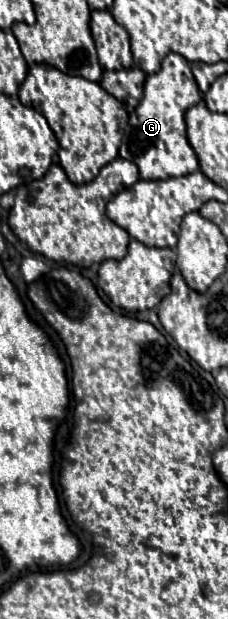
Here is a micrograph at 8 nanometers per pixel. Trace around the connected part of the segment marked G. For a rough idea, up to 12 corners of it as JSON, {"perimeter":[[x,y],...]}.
{"perimeter":[[170,52],[144,84],[120,156],[140,178],[198,170],[184,112],[202,100]]}

